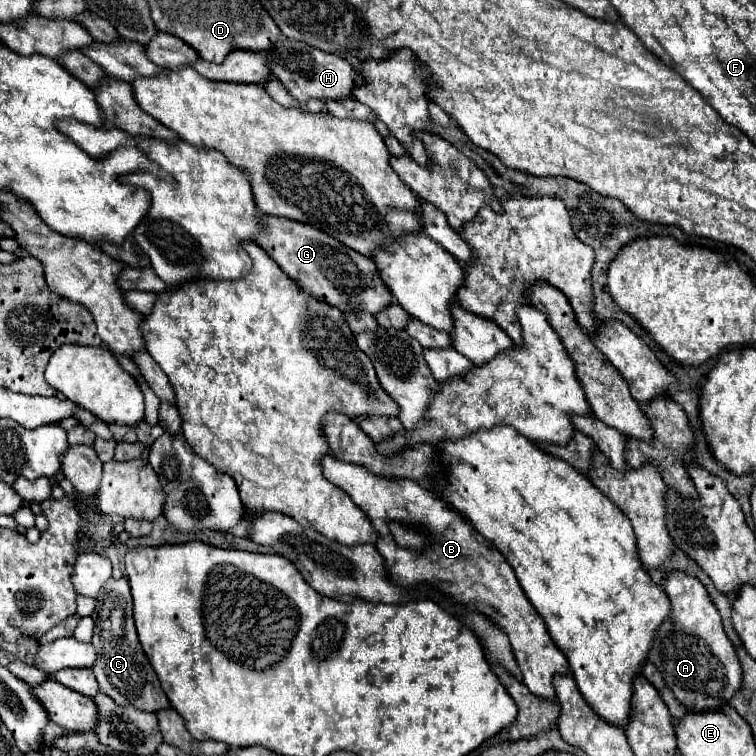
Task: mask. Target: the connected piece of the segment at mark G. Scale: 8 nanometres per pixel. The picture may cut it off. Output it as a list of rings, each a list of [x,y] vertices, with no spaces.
[[[265,216],[263,222],[267,228],[261,236],[257,236],[257,244],[279,264],[285,274],[289,274],[291,280],[301,284],[301,290],[307,296],[325,300],[325,304],[333,304],[343,314],[361,310],[377,316],[393,304],[393,296],[371,258],[345,248],[339,240],[333,240],[333,236],[317,232],[317,228],[309,228],[309,224],[297,224],[295,220],[281,220],[275,216]]]

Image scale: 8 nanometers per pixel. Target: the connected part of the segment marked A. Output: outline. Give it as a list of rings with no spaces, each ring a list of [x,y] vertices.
[[[673,572],[671,576],[667,576],[663,588],[673,604],[673,610],[671,610],[671,618],[665,620],[665,624],[661,624],[661,628],[655,634],[649,660],[657,666],[663,680],[673,690],[675,698],[687,710],[691,710],[691,712],[719,710],[723,704],[727,704],[737,694],[737,688],[741,686],[741,662],[737,660],[737,652],[735,652],[731,640],[725,636],[725,630],[721,624],[721,614],[719,614],[717,606],[713,604],[713,600],[709,600],[709,592],[705,590],[705,586],[693,574]]]

